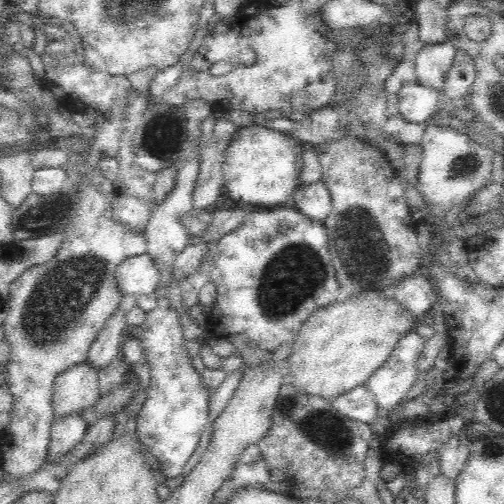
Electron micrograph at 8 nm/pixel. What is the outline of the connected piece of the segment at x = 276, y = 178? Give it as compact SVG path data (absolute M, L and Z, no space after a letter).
M258 121L246 127L236 127L223 164L224 200L266 208L293 201L296 190L302 186L299 167L304 148L306 146L292 134L264 127Z

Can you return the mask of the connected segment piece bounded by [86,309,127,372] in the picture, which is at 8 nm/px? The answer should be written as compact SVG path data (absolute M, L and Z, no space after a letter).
M116 310L89 348L86 362L92 369L97 372L106 369L110 362L114 362L116 357L121 356L126 326L124 312Z

